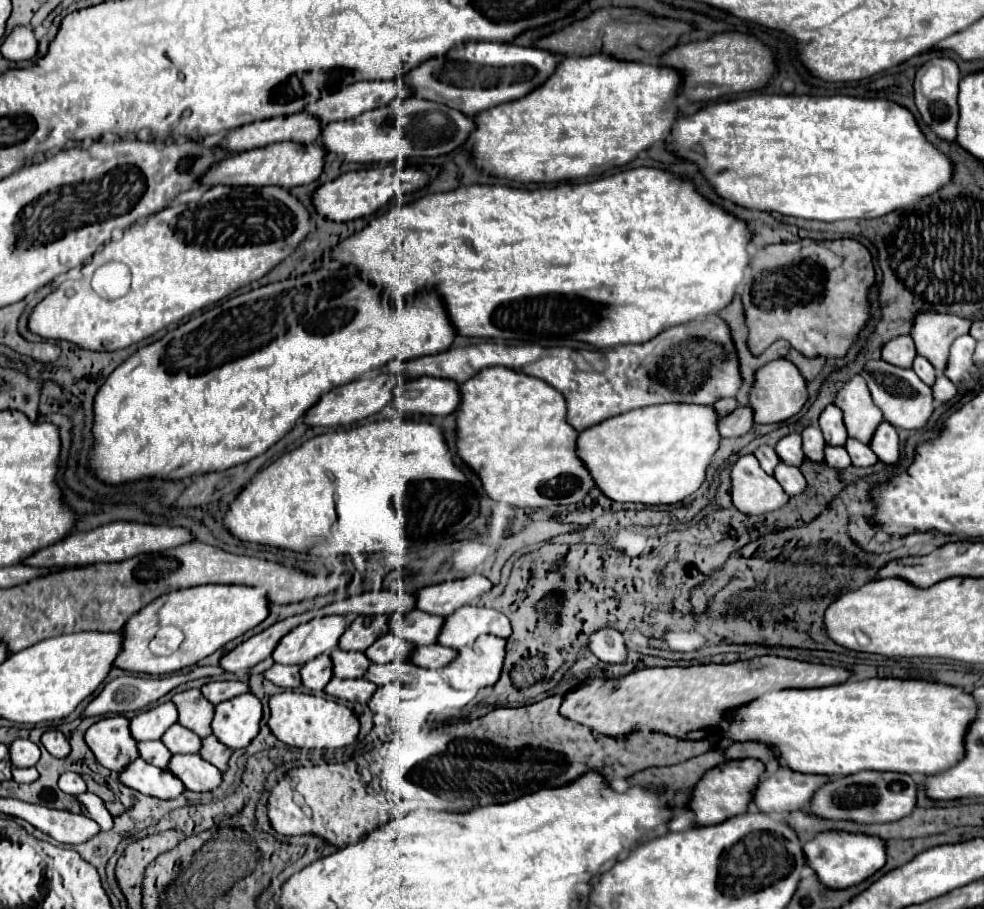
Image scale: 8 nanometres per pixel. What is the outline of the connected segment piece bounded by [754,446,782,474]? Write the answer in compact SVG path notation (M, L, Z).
M760 446L760 448L754 452L754 456L760 460L760 466L762 466L768 474L774 474L774 468L778 466L778 462L782 462L782 460L778 458L776 450L770 448L770 446Z

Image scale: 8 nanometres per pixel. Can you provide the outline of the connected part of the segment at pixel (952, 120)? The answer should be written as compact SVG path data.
M952 58L928 60L917 70L914 79L916 106L918 106L924 122L930 124L932 130L944 140L954 140L956 138L958 82L960 82L960 68L958 68L958 64Z

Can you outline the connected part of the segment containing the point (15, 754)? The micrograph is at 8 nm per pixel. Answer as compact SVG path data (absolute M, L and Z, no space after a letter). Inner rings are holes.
M18 738L10 744L10 762L18 768L28 768L28 766L36 766L36 762L40 760L40 748L26 740L26 738Z

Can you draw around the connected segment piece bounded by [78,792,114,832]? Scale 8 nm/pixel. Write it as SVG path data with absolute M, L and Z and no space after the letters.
M84 792L84 794L78 796L78 800L80 800L80 804L82 804L82 812L84 812L86 816L94 818L94 820L102 826L104 832L108 832L108 830L114 828L114 816L106 810L104 802L102 802L96 794Z

